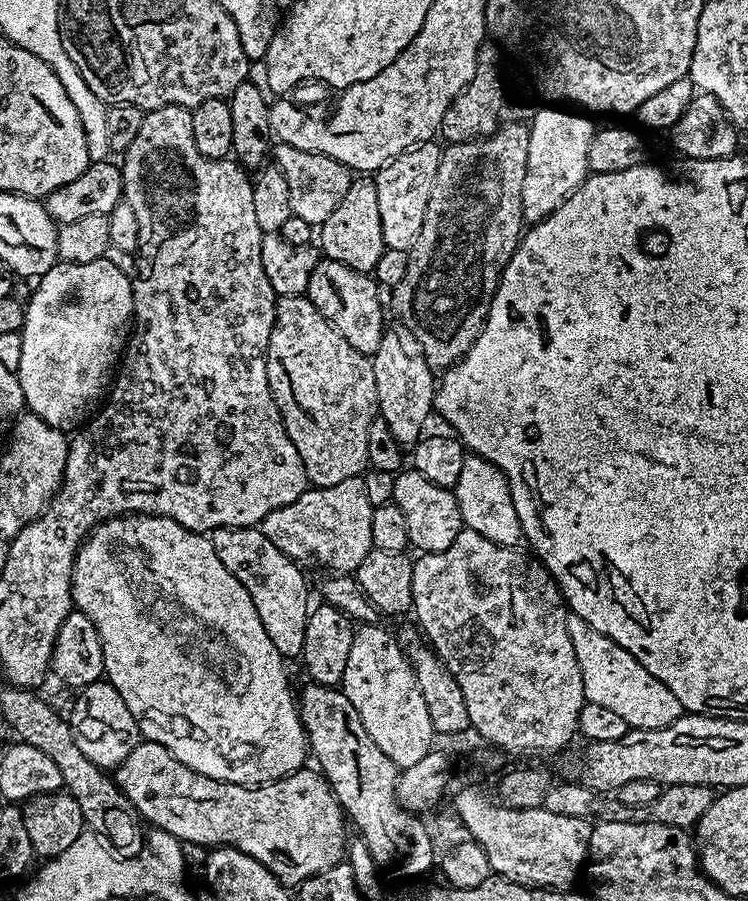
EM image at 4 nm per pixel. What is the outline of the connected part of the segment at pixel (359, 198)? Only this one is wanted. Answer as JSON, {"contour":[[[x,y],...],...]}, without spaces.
{"contour":[[[353,179],[350,190],[346,190],[342,202],[338,202],[330,218],[326,218],[324,223],[319,225],[318,240],[319,236],[319,251],[327,259],[337,260],[346,267],[365,274],[376,269],[379,259],[384,254],[385,246],[382,238],[382,216],[378,214],[378,192],[375,179]]]}

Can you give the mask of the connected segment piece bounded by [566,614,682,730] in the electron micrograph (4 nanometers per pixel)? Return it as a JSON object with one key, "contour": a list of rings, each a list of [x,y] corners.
{"contour":[[[570,614],[566,618],[566,630],[570,630],[570,642],[578,658],[582,680],[588,680],[584,688],[587,703],[614,710],[614,714],[626,718],[629,729],[632,730],[664,728],[682,715],[678,698],[668,692],[655,672],[648,671],[645,665],[639,664],[627,650],[610,638],[600,640],[600,632],[591,628],[582,616]]]}

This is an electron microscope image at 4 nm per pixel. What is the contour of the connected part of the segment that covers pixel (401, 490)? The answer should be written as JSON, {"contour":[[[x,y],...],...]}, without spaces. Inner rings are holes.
{"contour":[[[401,470],[395,473],[395,477],[392,498],[402,510],[402,514],[406,514],[409,545],[413,549],[417,548],[416,552],[420,554],[446,552],[462,529],[455,491],[430,482],[430,478],[414,470]]]}

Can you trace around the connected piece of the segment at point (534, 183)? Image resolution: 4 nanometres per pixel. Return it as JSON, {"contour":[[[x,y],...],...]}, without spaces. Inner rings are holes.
{"contour":[[[547,106],[536,117],[530,121],[529,132],[529,154],[526,156],[525,177],[521,186],[521,214],[529,225],[539,224],[547,216],[557,212],[571,196],[576,193],[576,189],[584,183],[589,175],[586,154],[590,152],[590,142],[594,124],[587,120],[587,115],[576,110],[565,110],[560,106]]]}

